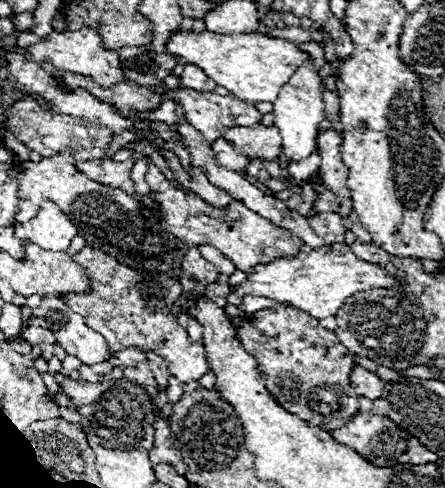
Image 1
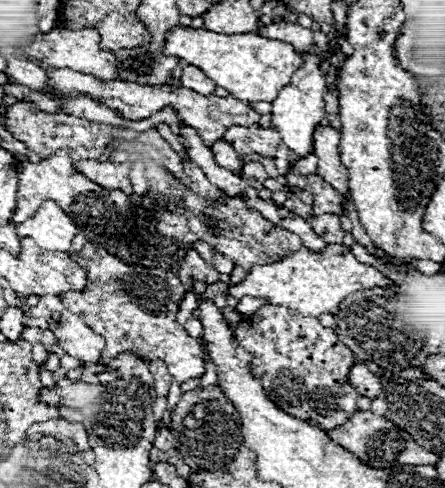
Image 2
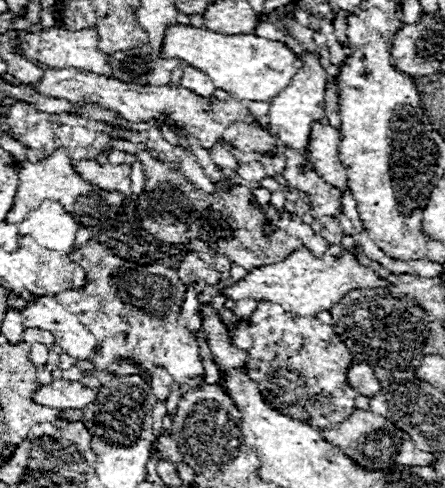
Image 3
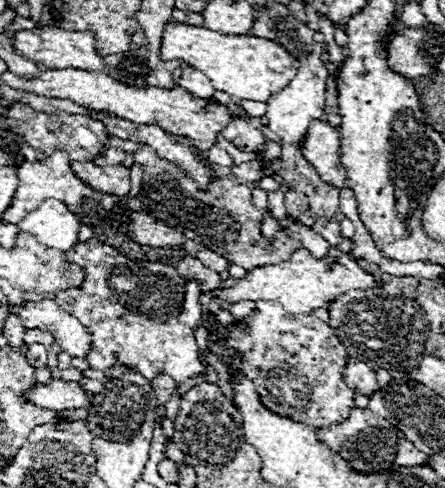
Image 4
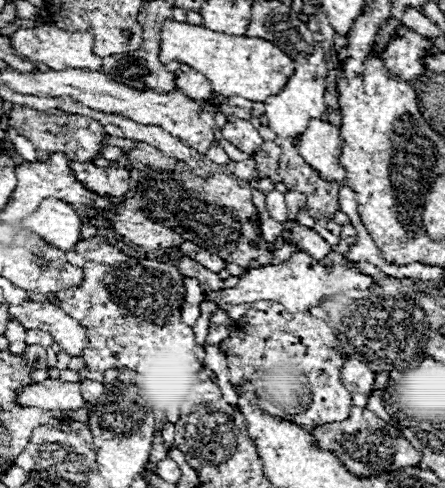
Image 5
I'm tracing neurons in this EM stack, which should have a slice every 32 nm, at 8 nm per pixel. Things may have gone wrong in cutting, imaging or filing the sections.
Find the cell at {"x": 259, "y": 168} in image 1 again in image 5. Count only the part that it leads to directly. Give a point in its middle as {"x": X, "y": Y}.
{"x": 247, "y": 171}

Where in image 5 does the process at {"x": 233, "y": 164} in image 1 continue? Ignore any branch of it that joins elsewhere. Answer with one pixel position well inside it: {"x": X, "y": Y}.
{"x": 216, "y": 154}

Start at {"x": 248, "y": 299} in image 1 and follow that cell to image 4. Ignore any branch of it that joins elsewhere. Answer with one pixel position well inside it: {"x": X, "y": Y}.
{"x": 242, "y": 310}

